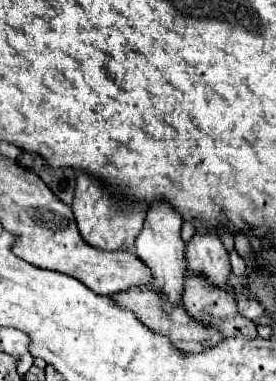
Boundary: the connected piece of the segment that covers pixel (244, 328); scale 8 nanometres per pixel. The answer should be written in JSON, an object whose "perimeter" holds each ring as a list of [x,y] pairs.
{"perimeter":[[[193,271],[185,273],[185,285],[183,285],[183,299],[181,301],[183,301],[189,315],[193,315],[195,319],[201,319],[203,323],[217,327],[225,337],[231,337],[231,335],[243,335],[243,337],[249,337],[249,339],[257,337],[255,323],[249,323],[249,319],[245,319],[237,313],[235,297],[227,289],[211,285],[207,281],[207,277],[201,275],[201,273],[193,273]]]}

